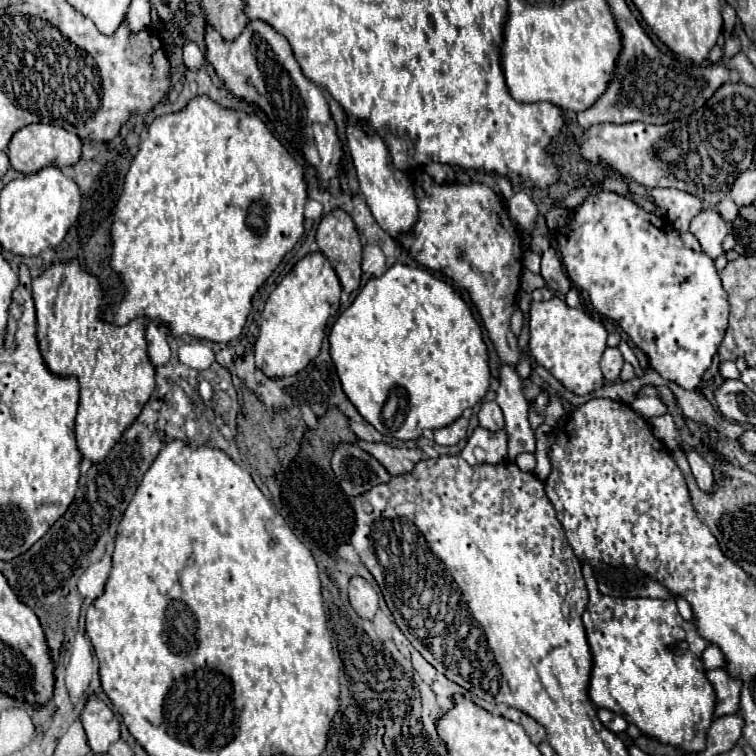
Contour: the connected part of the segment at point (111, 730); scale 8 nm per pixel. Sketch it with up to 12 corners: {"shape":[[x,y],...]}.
{"shape":[[96,695],[80,721],[94,753],[120,737],[120,721]]}

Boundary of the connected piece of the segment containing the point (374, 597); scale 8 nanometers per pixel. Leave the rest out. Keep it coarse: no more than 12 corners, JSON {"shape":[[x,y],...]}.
{"shape":[[350,581],[350,603],[362,619],[372,621],[378,593],[370,583]]}

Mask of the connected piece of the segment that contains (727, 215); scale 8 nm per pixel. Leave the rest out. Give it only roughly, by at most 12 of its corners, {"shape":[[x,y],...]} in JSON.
{"shape":[[730,197],[718,203],[724,221],[734,221],[738,207]]}

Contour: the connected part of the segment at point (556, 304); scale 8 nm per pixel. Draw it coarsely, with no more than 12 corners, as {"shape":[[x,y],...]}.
{"shape":[[560,297],[532,301],[530,353],[566,389],[604,385],[606,329]]}

